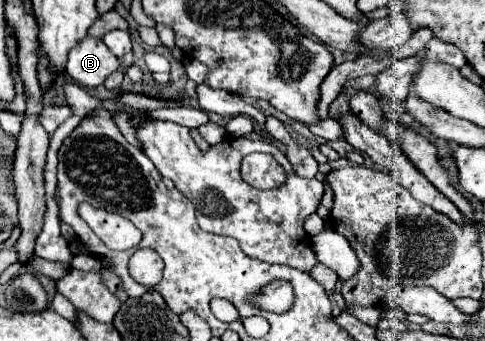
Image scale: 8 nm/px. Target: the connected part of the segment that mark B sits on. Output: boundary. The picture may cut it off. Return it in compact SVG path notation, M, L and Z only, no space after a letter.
M85 37L71 53L67 61L67 73L81 87L99 87L105 79L121 67L119 59L103 45L101 39Z

